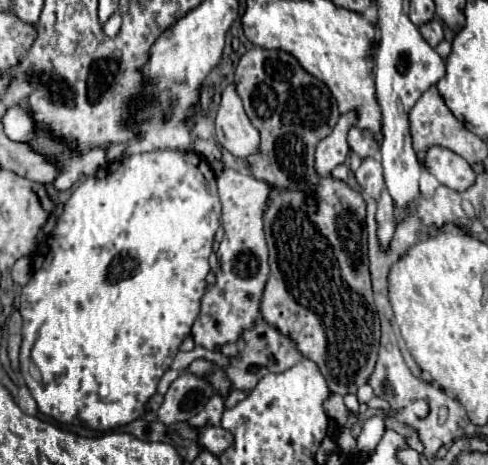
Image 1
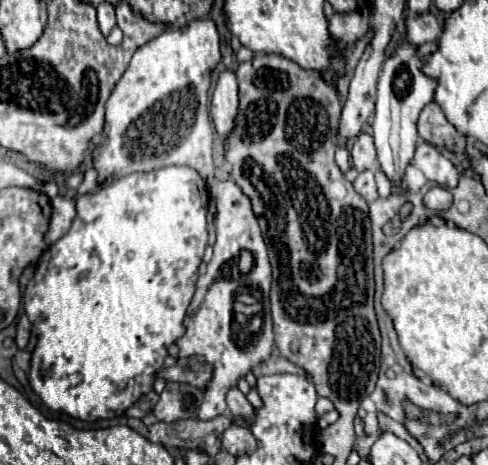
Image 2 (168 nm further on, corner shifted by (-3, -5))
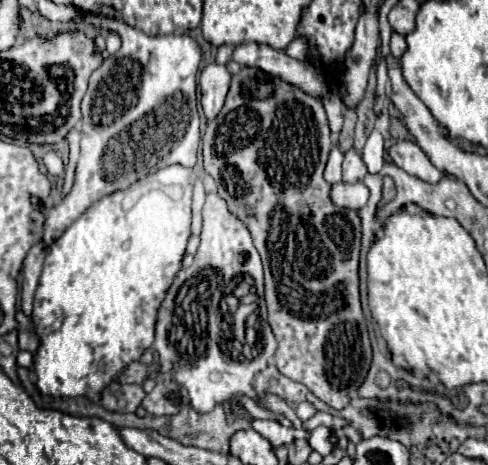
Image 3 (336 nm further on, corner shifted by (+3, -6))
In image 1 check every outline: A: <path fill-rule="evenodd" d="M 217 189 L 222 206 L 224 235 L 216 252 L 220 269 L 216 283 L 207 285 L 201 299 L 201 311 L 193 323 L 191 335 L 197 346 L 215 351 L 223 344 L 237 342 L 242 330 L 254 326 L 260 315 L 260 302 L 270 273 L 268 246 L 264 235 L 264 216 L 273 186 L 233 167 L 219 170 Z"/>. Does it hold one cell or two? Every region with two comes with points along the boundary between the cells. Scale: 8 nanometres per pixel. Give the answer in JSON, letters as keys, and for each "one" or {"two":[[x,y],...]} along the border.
{"A":"one"}

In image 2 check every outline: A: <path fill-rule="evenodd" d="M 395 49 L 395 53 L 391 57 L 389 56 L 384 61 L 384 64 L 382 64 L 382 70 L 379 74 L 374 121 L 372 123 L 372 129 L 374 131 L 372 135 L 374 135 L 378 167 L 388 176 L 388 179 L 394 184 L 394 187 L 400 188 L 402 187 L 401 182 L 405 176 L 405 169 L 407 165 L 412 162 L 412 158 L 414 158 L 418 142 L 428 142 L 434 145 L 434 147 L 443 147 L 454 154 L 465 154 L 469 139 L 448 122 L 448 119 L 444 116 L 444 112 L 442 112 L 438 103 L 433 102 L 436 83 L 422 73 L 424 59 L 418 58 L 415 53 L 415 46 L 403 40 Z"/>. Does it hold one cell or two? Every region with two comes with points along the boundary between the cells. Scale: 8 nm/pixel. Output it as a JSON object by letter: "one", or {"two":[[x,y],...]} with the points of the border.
{"A":{"two":[[432,102],[430,101],[418,115],[416,131],[420,140]]}}

